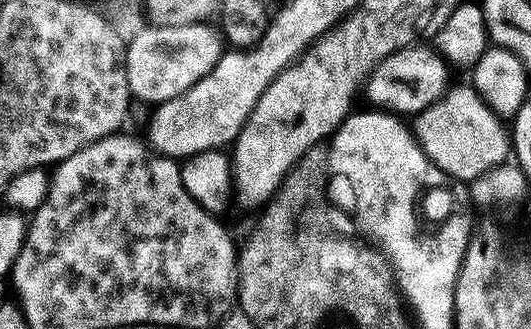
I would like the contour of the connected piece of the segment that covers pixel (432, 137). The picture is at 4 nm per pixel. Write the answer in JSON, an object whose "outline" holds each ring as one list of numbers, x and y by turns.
{"outline":[[471,86,451,87,429,108,415,113,414,120,414,135,420,149,453,181,477,180,509,159,510,132,505,121]]}

